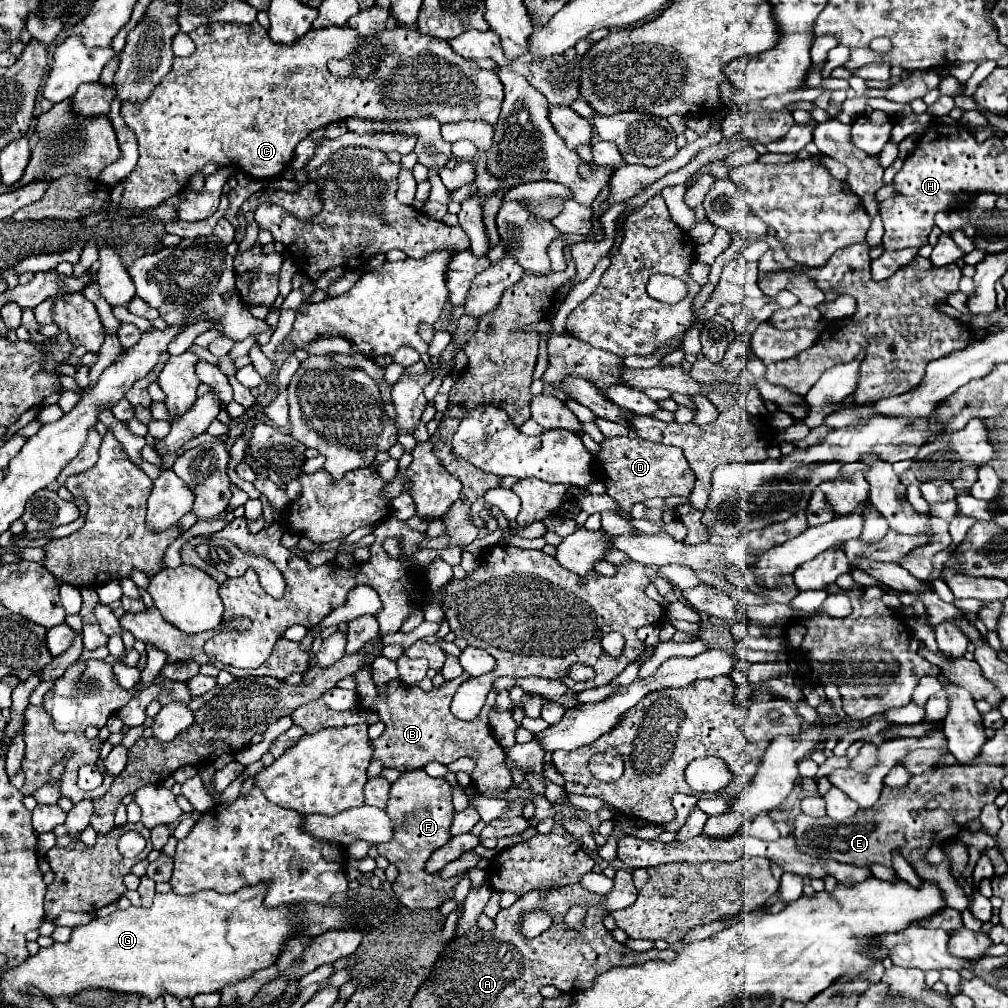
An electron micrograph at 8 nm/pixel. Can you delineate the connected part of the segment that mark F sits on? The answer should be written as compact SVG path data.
M425 770L403 772L401 778L391 784L391 794L385 812L393 824L393 836L389 842L379 844L377 850L399 870L399 876L393 880L393 892L397 894L399 902L409 910L439 908L445 900L453 898L453 888L461 878L461 874L457 874L445 880L439 876L439 872L425 872L425 862L429 860L429 856L451 840L449 828L455 814L451 802L451 786L445 778L431 778Z

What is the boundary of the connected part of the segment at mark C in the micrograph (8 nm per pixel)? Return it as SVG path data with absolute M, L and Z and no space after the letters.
M253 20L251 24L213 22L213 24L207 24L207 26L201 26L201 28L193 30L189 36L193 36L193 42L195 42L197 50L191 56L187 56L187 58L175 58L171 72L155 86L155 90L149 94L149 98L143 104L141 102L123 102L121 104L121 116L123 116L125 124L135 132L137 142L139 142L139 162L137 162L135 170L127 178L123 178L123 196L121 196L121 206L123 208L151 208L151 206L157 206L157 204L165 202L167 198L171 198L177 192L181 192L187 186L191 174L199 172L209 162L235 166L237 170L249 174L251 178L259 178L259 180L279 176L289 166L289 162L293 158L293 152L295 152L295 146L303 138L307 138L311 132L315 132L319 128L325 128L325 126L329 126L333 122L341 122L341 120L345 120L349 116L365 116L365 118L371 118L371 120L409 120L411 116L435 116L439 120L439 124L461 122L461 120L485 120L491 126L495 126L497 118L499 118L501 104L503 104L503 84L501 84L499 76L493 70L481 70L473 60L465 60L465 58L457 56L447 42L437 40L437 38L429 38L429 36L425 36L425 34L421 34L417 30L409 30L409 28L393 28L393 30L381 32L381 36L377 36L381 40L381 44L387 48L389 54L383 58L381 66L369 76L369 80L359 80L359 78L353 78L353 76L339 78L339 76L333 76L327 70L329 60L333 60L333 58L347 58L361 44L361 40L357 40L357 34L353 32L353 28L347 28L347 26L345 28L311 30L311 32L307 32L301 40L297 40L291 46L271 42L271 38L267 36L267 30L257 20Z

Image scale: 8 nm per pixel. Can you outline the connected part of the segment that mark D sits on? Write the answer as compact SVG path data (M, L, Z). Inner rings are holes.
M639 436L607 438L601 442L601 450L595 458L595 474L607 486L607 494L629 514L631 506L645 498L667 498L667 496L689 496L695 486L693 470L683 456L681 448L663 446Z

